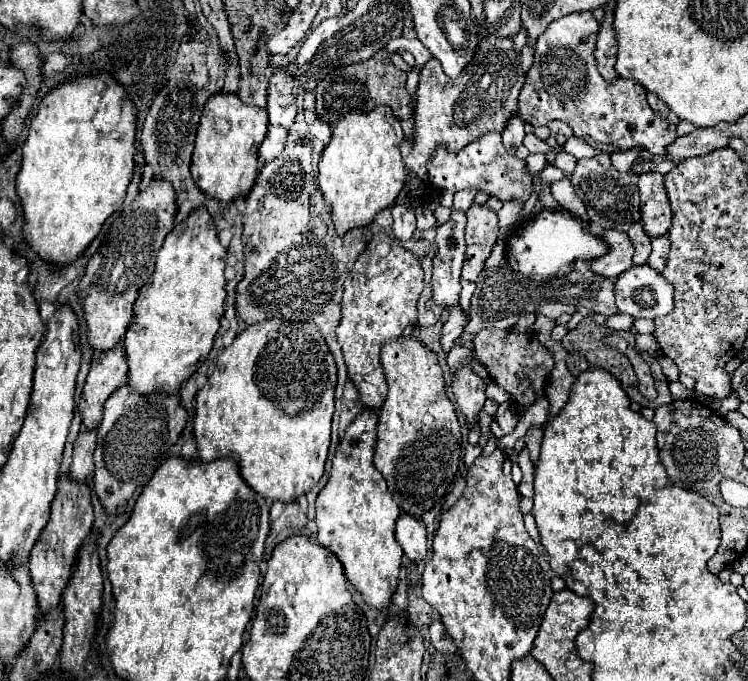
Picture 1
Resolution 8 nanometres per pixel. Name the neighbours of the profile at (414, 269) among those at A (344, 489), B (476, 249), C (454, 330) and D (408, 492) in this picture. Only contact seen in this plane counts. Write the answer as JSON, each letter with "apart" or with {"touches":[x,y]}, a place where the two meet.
{"A":{"touches":[371,408]},"B":"apart","C":"apart","D":{"touches":[383,368]}}

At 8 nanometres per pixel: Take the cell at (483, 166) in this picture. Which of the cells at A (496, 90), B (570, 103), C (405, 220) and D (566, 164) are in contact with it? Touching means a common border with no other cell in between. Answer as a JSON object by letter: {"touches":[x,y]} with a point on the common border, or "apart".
{"A":{"touches":[451,151]},"B":"apart","C":"apart","D":"apart"}

